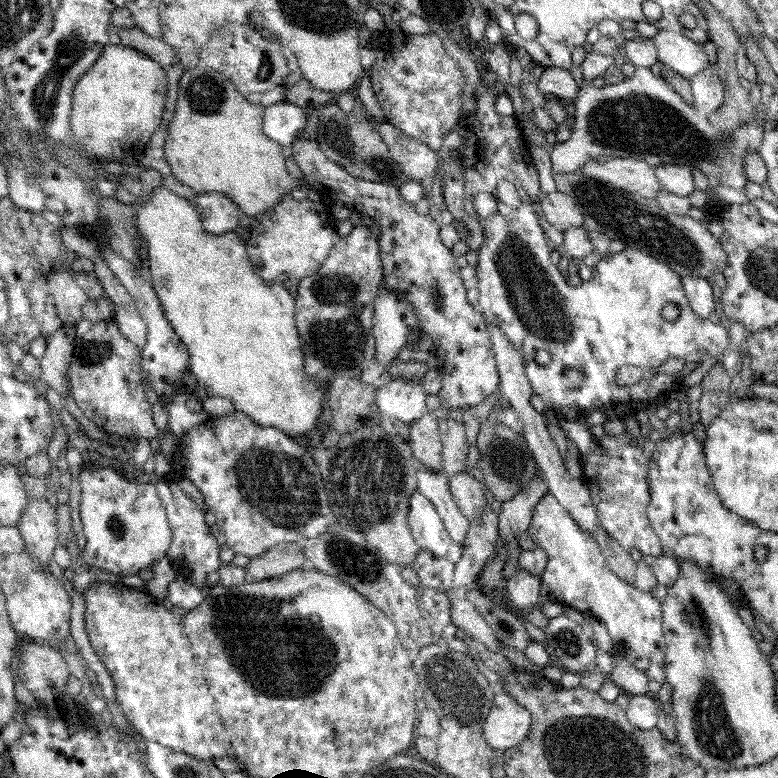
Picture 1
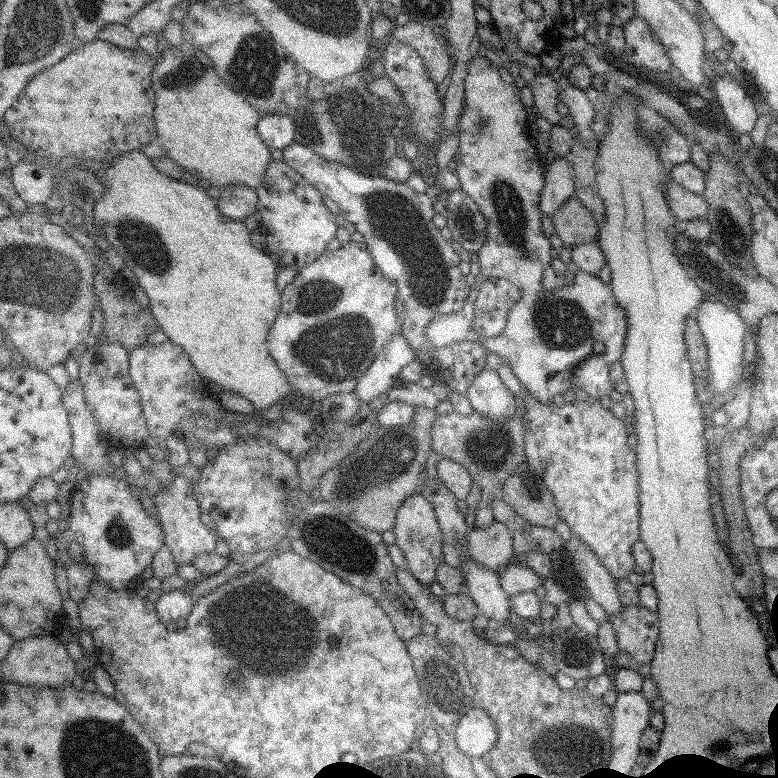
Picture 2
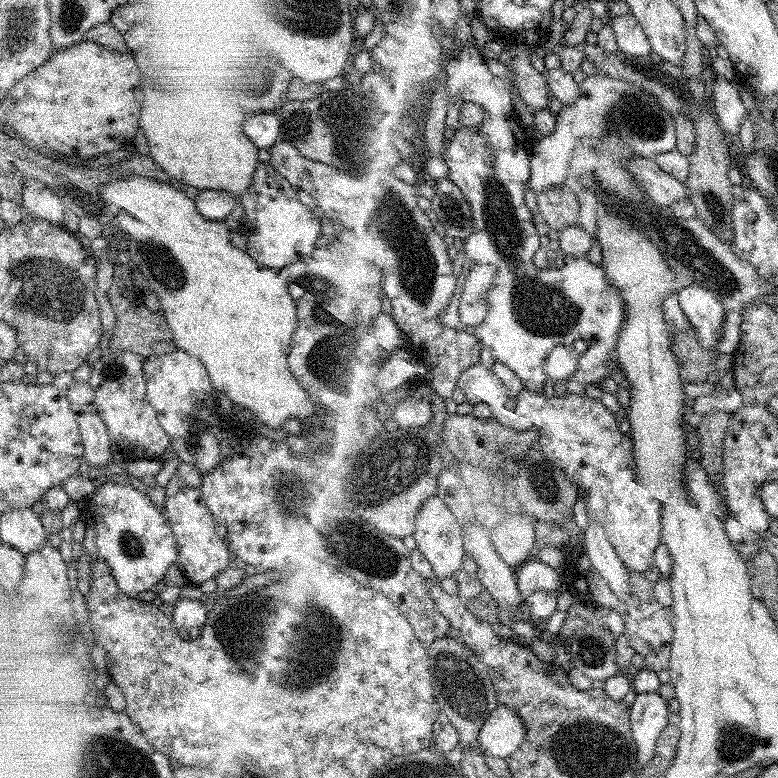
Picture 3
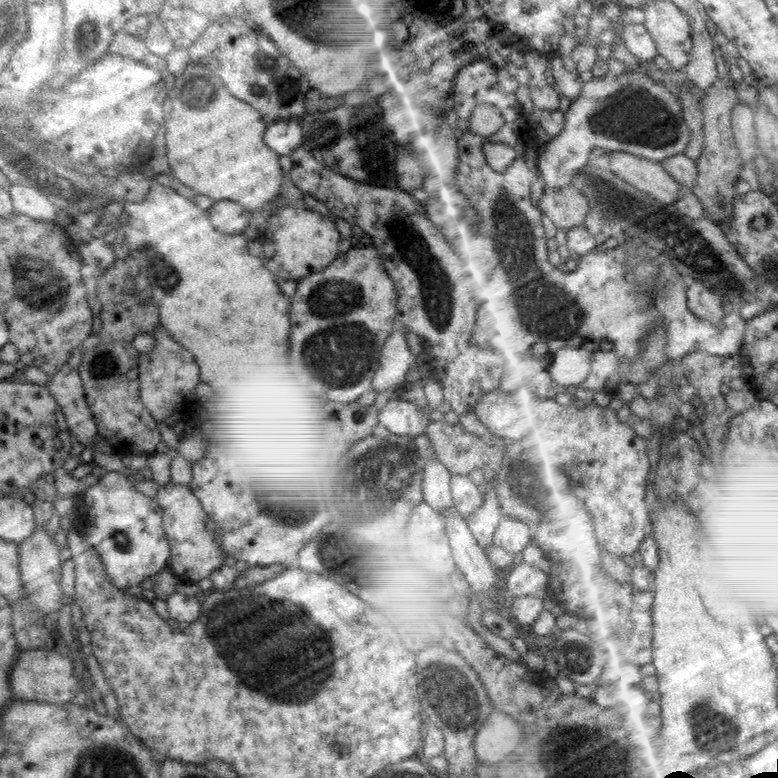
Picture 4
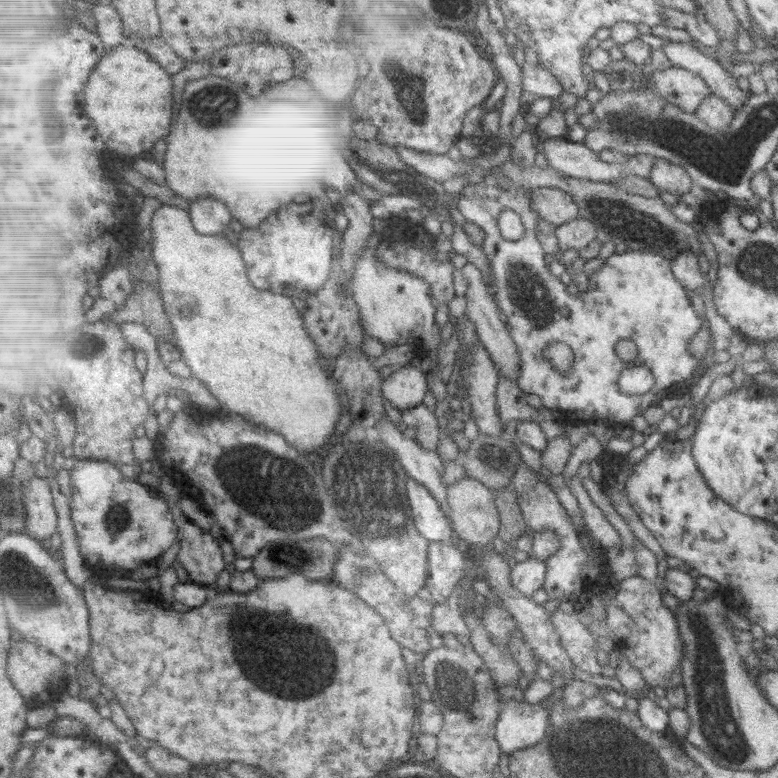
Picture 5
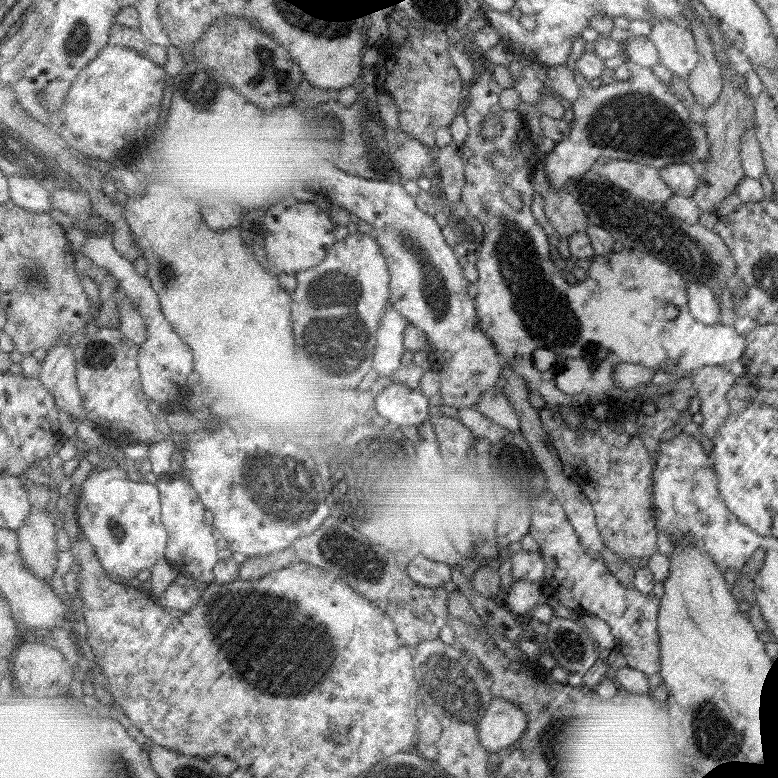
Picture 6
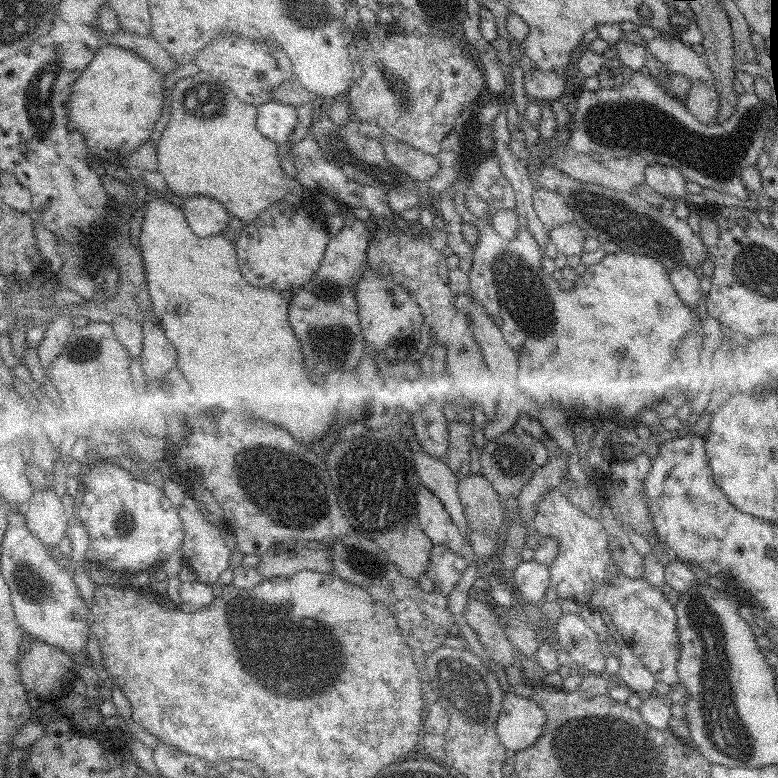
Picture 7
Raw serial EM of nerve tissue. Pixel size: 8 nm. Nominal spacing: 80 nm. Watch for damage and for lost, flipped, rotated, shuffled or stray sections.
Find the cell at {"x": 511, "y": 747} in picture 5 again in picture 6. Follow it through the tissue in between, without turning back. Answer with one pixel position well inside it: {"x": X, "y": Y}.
{"x": 502, "y": 724}

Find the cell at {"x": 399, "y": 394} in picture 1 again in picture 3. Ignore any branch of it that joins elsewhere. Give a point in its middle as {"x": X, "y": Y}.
{"x": 414, "y": 413}

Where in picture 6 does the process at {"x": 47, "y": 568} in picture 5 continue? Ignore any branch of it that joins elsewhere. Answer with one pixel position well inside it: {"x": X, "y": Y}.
{"x": 35, "y": 605}

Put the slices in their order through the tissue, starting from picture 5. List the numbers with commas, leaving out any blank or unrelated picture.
5, 7, 1, 6, 4, 3, 2

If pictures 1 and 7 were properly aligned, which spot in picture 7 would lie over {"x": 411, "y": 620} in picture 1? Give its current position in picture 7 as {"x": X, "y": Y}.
{"x": 419, "y": 619}

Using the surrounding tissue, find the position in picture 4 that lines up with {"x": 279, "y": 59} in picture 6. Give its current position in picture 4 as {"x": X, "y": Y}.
{"x": 283, "y": 68}

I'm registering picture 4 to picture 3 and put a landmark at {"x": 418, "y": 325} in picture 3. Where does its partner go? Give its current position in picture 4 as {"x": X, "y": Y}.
{"x": 435, "y": 347}

